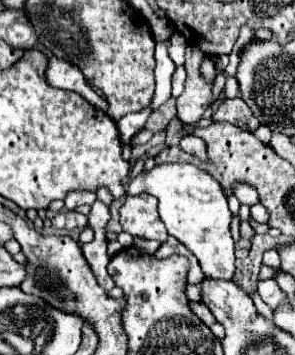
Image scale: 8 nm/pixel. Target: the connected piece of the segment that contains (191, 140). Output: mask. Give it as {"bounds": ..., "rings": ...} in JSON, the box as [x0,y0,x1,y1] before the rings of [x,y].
{"bounds":[179,134,205,158],"rings":[[[189,134],[185,138],[181,138],[181,144],[179,144],[185,152],[191,152],[195,156],[201,158],[201,154],[205,154],[205,140],[203,138],[197,138],[195,134]]]}

